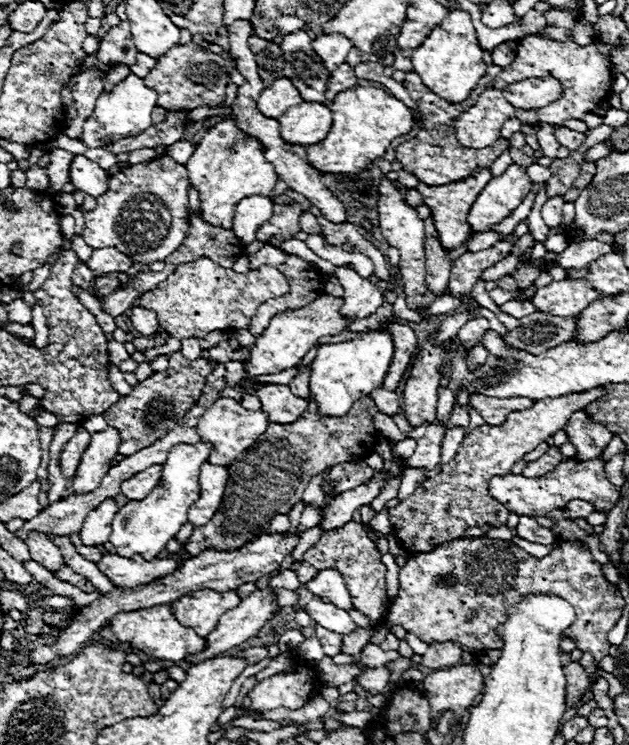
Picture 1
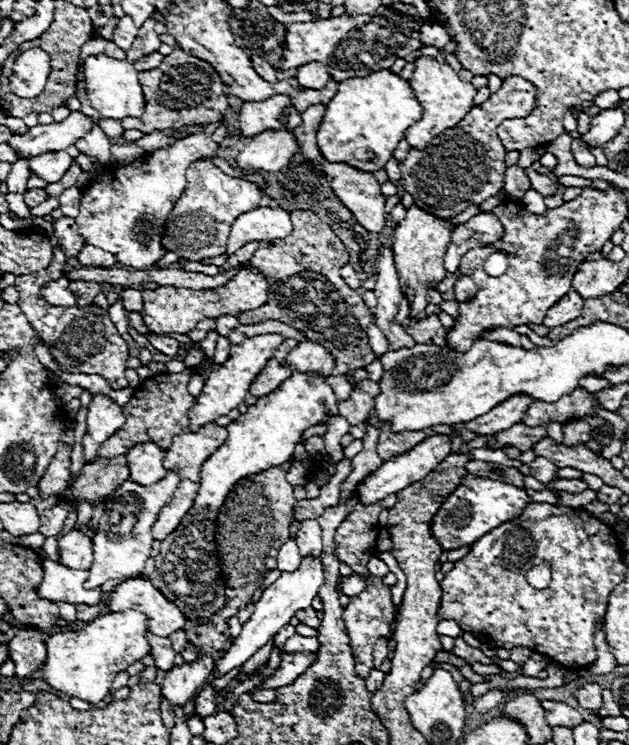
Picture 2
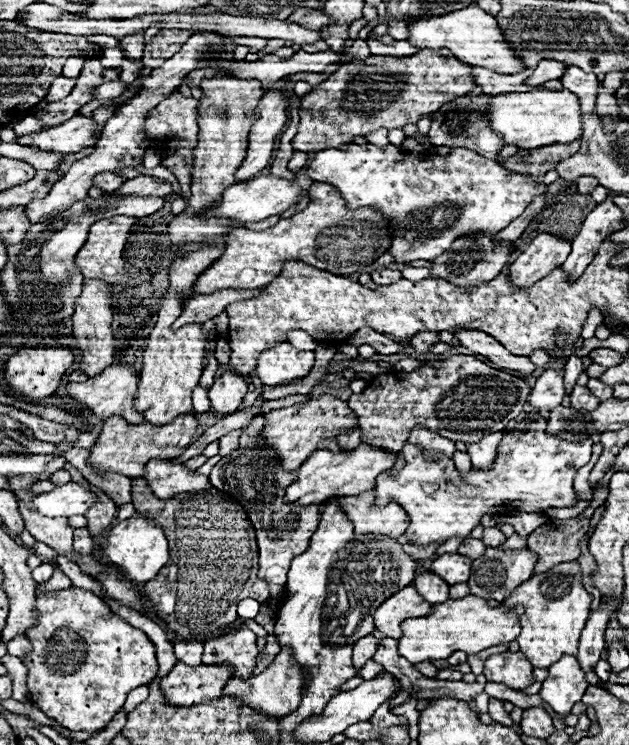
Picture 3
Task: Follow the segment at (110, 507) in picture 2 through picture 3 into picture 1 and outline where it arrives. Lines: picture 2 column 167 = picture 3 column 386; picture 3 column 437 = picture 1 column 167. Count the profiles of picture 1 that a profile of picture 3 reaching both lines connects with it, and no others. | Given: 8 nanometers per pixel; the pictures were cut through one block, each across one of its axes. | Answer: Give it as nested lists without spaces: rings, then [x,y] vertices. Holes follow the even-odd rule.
[[[208,442],[180,444],[172,448],[168,460],[162,466],[160,484],[144,500],[132,500],[118,508],[116,520],[112,520],[110,544],[120,556],[140,554],[144,560],[152,560],[160,550],[164,550],[164,544],[178,534],[178,530],[188,522],[188,508],[200,498],[198,474],[210,450],[212,444]]]

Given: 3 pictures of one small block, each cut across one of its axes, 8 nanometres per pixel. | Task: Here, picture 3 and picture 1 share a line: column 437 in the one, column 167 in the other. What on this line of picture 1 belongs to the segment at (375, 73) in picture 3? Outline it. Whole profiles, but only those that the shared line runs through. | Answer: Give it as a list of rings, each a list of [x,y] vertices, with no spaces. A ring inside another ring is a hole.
[[[190,42],[186,46],[170,48],[158,60],[156,68],[152,68],[150,74],[144,78],[144,84],[156,90],[158,106],[164,110],[172,110],[172,108],[192,110],[198,106],[218,106],[226,98],[226,78],[230,74],[230,68],[232,64],[228,58],[212,54],[210,50]]]

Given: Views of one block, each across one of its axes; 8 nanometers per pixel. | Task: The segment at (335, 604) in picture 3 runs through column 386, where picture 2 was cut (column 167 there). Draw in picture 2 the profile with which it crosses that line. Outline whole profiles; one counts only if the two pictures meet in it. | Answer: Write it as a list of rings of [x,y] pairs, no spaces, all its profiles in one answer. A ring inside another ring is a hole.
[[[294,372],[288,380],[284,380],[280,384],[280,388],[276,388],[272,394],[258,398],[256,404],[248,406],[246,414],[240,414],[232,424],[228,424],[228,440],[204,462],[202,472],[200,472],[200,490],[196,496],[194,506],[190,508],[190,512],[184,516],[184,520],[180,522],[180,526],[176,528],[176,532],[172,532],[172,536],[168,536],[166,540],[162,540],[160,546],[160,554],[154,558],[156,560],[156,570],[148,576],[148,580],[172,602],[176,602],[180,606],[180,610],[184,610],[184,616],[188,620],[196,620],[202,616],[212,616],[216,614],[220,608],[224,608],[226,604],[226,588],[224,588],[224,580],[222,580],[222,570],[218,566],[218,556],[216,556],[216,542],[214,542],[214,532],[208,532],[208,524],[212,524],[218,516],[220,506],[224,504],[224,498],[228,496],[228,492],[232,490],[232,486],[246,476],[258,474],[270,466],[280,466],[286,460],[290,460],[290,456],[294,454],[296,444],[302,442],[302,434],[306,428],[310,426],[318,426],[326,420],[326,412],[330,412],[332,416],[338,414],[338,404],[334,398],[334,390],[332,386],[326,382],[326,378],[322,374],[300,374]]]

